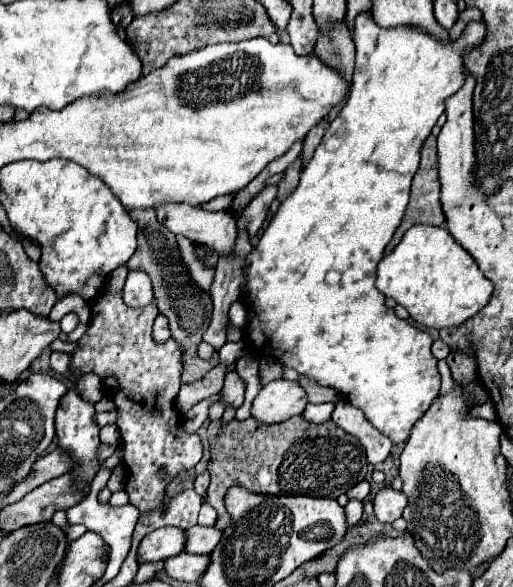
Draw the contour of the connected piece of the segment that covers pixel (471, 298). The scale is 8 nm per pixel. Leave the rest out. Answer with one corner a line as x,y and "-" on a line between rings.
413,225
395,251
379,263
377,289
403,305
415,323
441,329
459,325
485,307
493,293
493,283
445,227

